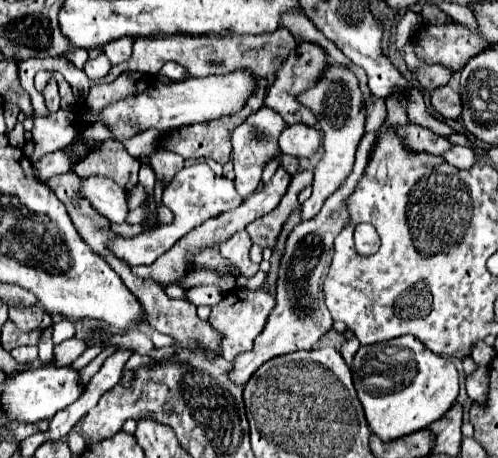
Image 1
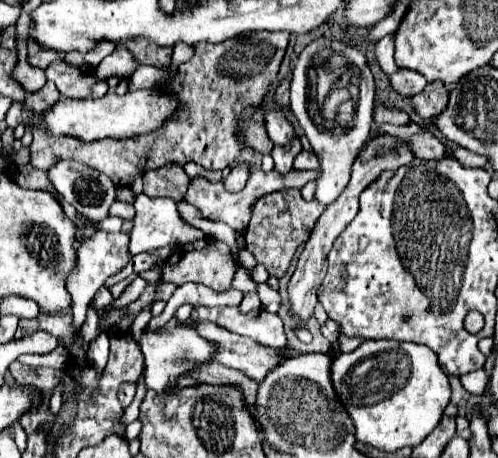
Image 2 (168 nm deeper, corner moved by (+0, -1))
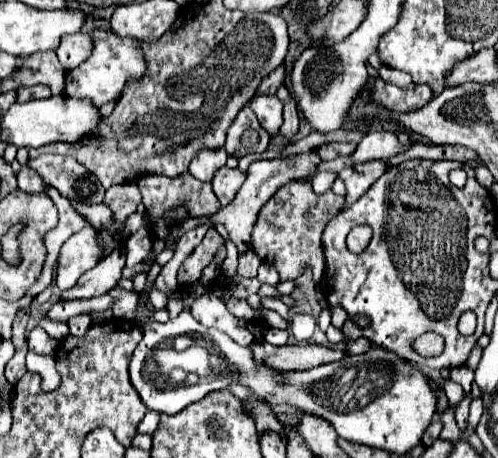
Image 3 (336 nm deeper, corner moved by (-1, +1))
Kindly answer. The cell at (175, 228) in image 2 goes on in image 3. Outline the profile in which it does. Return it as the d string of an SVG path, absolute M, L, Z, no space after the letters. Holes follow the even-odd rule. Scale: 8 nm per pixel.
M125 247L113 251L105 259L99 261L93 269L89 269L83 277L79 277L77 285L67 293L61 293L59 301L73 301L73 299L93 299L107 295L117 281L121 279L121 269L125 267Z

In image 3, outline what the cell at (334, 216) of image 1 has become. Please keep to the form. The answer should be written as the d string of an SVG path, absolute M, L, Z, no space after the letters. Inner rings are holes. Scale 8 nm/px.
M367 161L363 165L351 165L343 169L339 177L347 187L347 199L357 201L385 173L385 169L385 161Z

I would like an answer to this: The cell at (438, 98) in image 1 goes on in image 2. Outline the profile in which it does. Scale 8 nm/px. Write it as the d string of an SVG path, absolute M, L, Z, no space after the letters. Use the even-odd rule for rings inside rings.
M438 81L428 83L422 93L418 93L418 95L412 97L414 99L414 109L416 109L416 113L424 121L434 119L434 117L438 117L438 113L442 113L446 109L448 95L450 93L446 91L444 83L438 83Z

